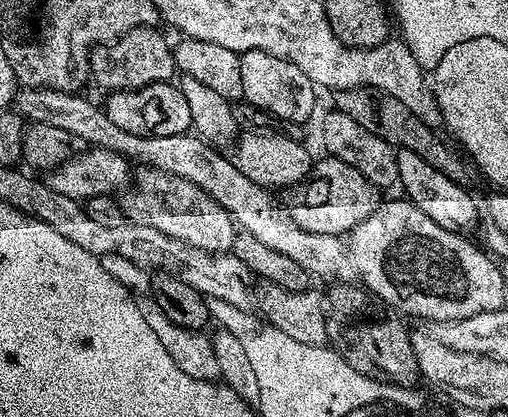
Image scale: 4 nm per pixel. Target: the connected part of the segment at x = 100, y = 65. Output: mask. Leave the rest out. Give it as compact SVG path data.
M136 27L114 43L104 44L92 52L91 79L106 92L138 91L152 83L170 82L177 71L173 56L174 44L165 40L165 35L157 27Z

